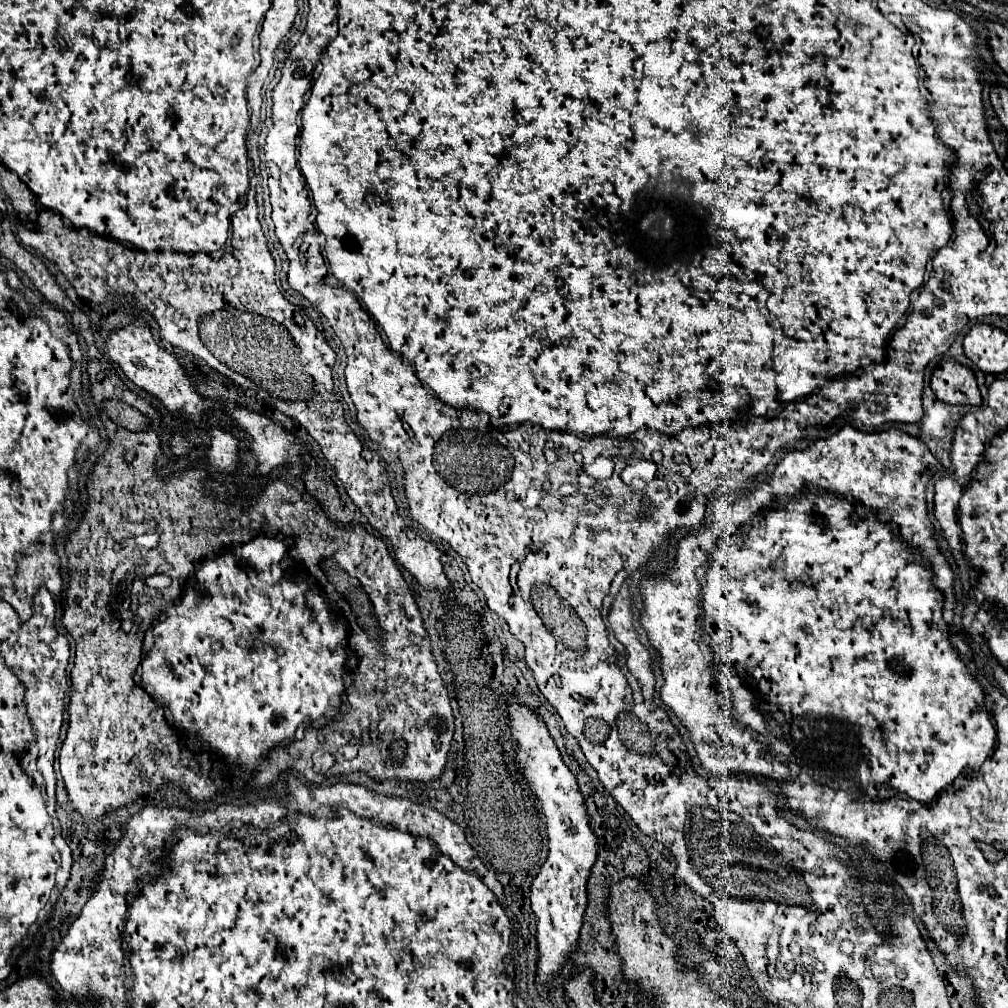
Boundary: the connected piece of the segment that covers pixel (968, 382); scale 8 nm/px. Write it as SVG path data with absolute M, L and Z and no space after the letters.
M942 360L932 374L930 386L936 398L946 404L980 406L982 402L974 372L956 360Z

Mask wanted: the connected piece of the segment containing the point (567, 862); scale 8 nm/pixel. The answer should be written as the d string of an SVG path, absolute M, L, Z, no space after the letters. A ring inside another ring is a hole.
M508 698L506 714L510 718L512 740L516 742L516 766L522 778L526 780L530 792L540 800L546 818L548 830L548 848L550 854L540 868L538 876L532 882L532 910L538 918L538 986L544 986L548 980L560 972L568 962L568 954L576 948L578 932L582 926L582 916L588 906L588 878L590 870L596 864L598 856L598 838L590 826L590 816L584 804L584 796L578 790L576 776L562 762L560 752L548 734L546 724L538 712L530 706L520 704L516 698Z

